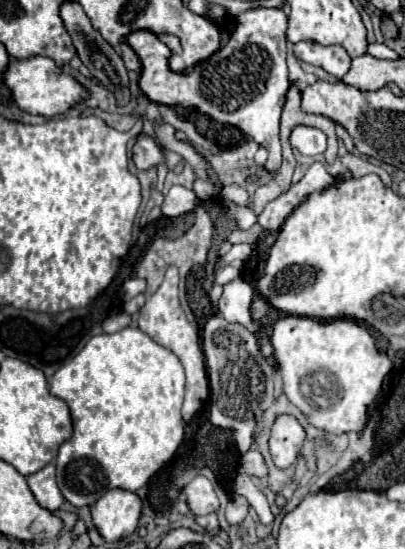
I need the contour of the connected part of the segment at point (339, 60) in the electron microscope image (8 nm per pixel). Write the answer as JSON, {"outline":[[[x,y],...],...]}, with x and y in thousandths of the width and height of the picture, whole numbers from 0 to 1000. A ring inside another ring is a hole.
{"outline":[[[733,77],[723,80],[723,98],[743,113],[793,120],[812,138],[832,146],[842,146],[867,120],[867,106],[842,84],[788,84],[783,77]]]}

